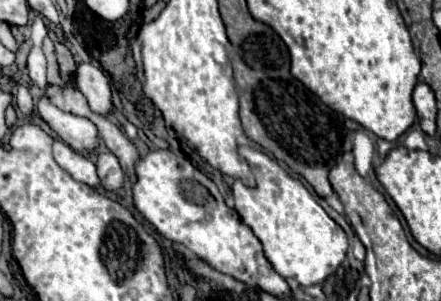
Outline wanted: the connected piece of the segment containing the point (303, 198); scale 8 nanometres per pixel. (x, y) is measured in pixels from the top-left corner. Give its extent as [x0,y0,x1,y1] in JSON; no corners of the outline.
[232,147,348,285]

